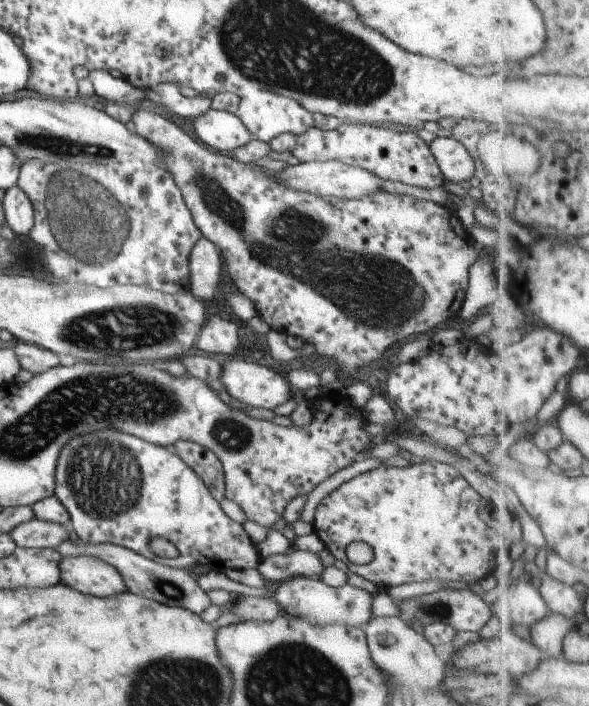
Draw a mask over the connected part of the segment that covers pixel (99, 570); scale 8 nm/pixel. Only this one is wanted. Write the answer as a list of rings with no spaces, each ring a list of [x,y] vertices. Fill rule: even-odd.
[[[63,556],[57,562],[59,584],[81,594],[93,596],[113,596],[126,591],[119,574],[95,556]]]

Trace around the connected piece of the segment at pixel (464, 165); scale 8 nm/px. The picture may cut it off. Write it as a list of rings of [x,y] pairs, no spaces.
[[[435,137],[429,142],[429,151],[441,172],[443,191],[454,194],[449,186],[459,185],[461,181],[465,180],[482,181],[475,173],[478,163],[473,161],[471,154],[452,137]]]

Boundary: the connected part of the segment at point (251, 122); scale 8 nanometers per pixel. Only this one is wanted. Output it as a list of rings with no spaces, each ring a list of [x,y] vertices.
[[[261,90],[250,92],[243,97],[238,103],[235,115],[245,126],[251,138],[268,144],[275,136],[281,136],[287,132],[293,136],[299,136],[305,130],[311,130],[314,127],[312,115],[303,110],[297,102],[289,100],[287,96],[279,96],[279,94]]]

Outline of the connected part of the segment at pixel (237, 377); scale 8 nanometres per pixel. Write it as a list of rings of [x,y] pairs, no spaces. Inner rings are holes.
[[[231,356],[222,357],[217,380],[219,380],[219,384],[223,384],[222,393],[226,393],[226,397],[240,407],[246,406],[273,410],[274,407],[290,399],[293,390],[291,385],[288,384],[287,378],[283,378],[271,368],[265,368],[245,360],[236,360]],[[221,366],[223,366],[223,374],[221,374]]]

